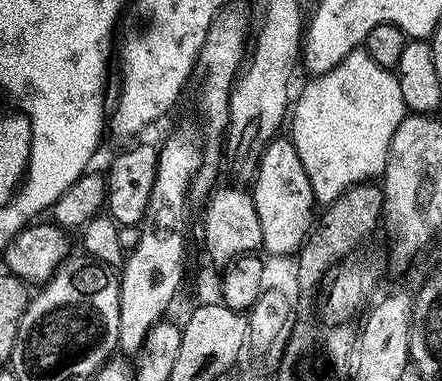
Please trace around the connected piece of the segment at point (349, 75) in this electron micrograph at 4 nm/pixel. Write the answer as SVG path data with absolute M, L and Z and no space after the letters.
M363 50L347 54L331 71L310 80L291 108L291 139L307 170L314 201L327 206L351 186L376 181L384 173L391 138L407 109L397 76Z

